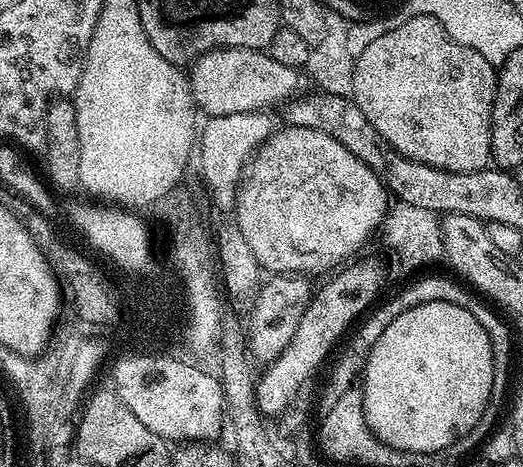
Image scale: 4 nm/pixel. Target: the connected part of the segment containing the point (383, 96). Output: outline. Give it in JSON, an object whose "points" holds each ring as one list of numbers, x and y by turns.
{"points":[[407,16,404,21,404,24,399,24,396,28,388,27,376,40,369,42,369,46,365,46,361,55,354,57,350,99,355,101,355,105,359,107,361,114,365,114,365,118,369,118,373,130,377,130,377,134,381,134,381,138,385,138,385,142,389,142,389,146,393,146,393,150,397,150,413,162,421,162,425,166,433,166,450,172,476,172,488,167,492,163,491,115,495,105,497,82,499,81,496,65,485,62,485,58,481,58,481,54,477,54,477,50,469,50,469,46,458,44,443,29,441,22,437,22,437,18,432,16]]}

